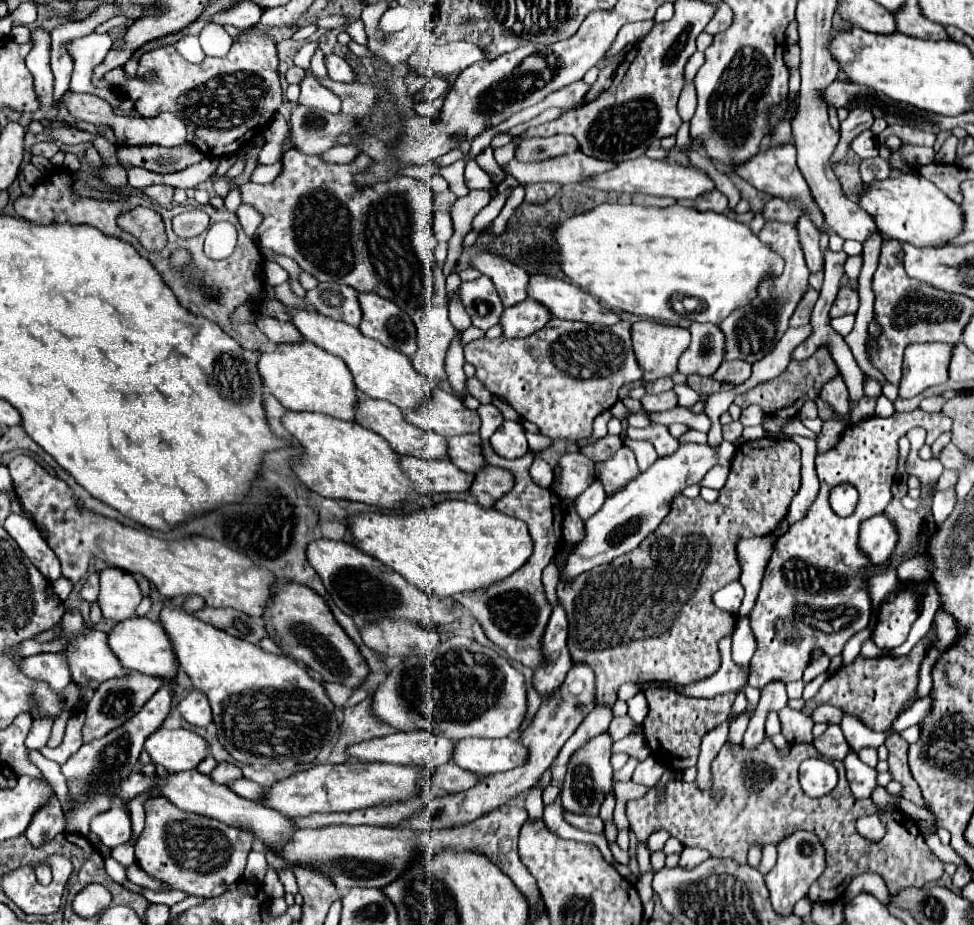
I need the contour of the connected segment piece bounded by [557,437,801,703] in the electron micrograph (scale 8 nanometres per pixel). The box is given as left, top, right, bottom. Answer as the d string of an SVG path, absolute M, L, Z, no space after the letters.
M765 437L761 441L749 441L741 447L741 455L735 455L725 487L719 491L715 503L707 503L701 497L689 499L679 495L673 501L669 515L661 527L627 555L613 559L605 567L595 567L577 575L571 581L559 579L557 597L563 603L569 617L569 651L571 659L585 659L595 671L597 703L615 703L615 691L625 681L635 683L669 683L691 685L705 677L711 677L721 667L721 655L717 643L733 635L737 617L713 605L713 593L741 575L737 559L737 543L745 537L771 535L775 527L787 517L789 503L801 485L801 447L791 439Z

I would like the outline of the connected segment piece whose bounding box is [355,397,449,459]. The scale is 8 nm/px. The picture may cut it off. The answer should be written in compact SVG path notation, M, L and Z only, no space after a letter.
M367 397L359 399L357 411L355 411L355 421L361 427L387 439L391 449L399 455L409 455L409 457L419 457L419 459L449 459L445 437L441 437L437 433L425 433L423 429L407 423L403 417L403 411L399 407L393 407L387 401L377 401L377 399L367 399Z

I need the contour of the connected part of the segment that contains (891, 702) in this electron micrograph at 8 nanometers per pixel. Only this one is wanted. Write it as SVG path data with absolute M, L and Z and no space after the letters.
M927 637L921 639L913 647L913 651L909 655L903 655L903 657L865 659L865 657L859 655L853 663L843 665L841 669L837 669L823 683L823 687L819 689L819 693L805 703L805 707L801 711L807 713L807 715L811 715L819 705L827 703L827 705L833 705L833 707L841 709L843 713L855 715L869 729L887 731L891 727L893 719L903 709L903 703L915 695L919 665L921 665L921 661L925 657L925 643L927 643Z

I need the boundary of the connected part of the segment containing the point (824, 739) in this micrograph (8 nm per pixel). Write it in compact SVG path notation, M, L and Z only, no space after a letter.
M829 725L827 731L821 735L821 739L815 739L813 745L829 761L835 761L835 759L841 761L849 753L849 745L845 743L845 737L839 725Z

